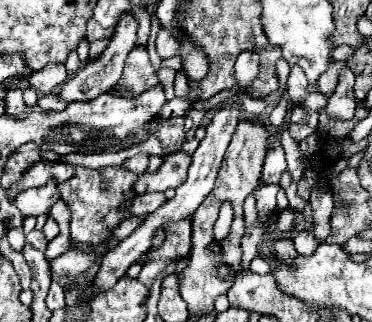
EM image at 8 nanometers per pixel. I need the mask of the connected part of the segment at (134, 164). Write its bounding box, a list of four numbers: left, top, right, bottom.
[124,152,152,174]

